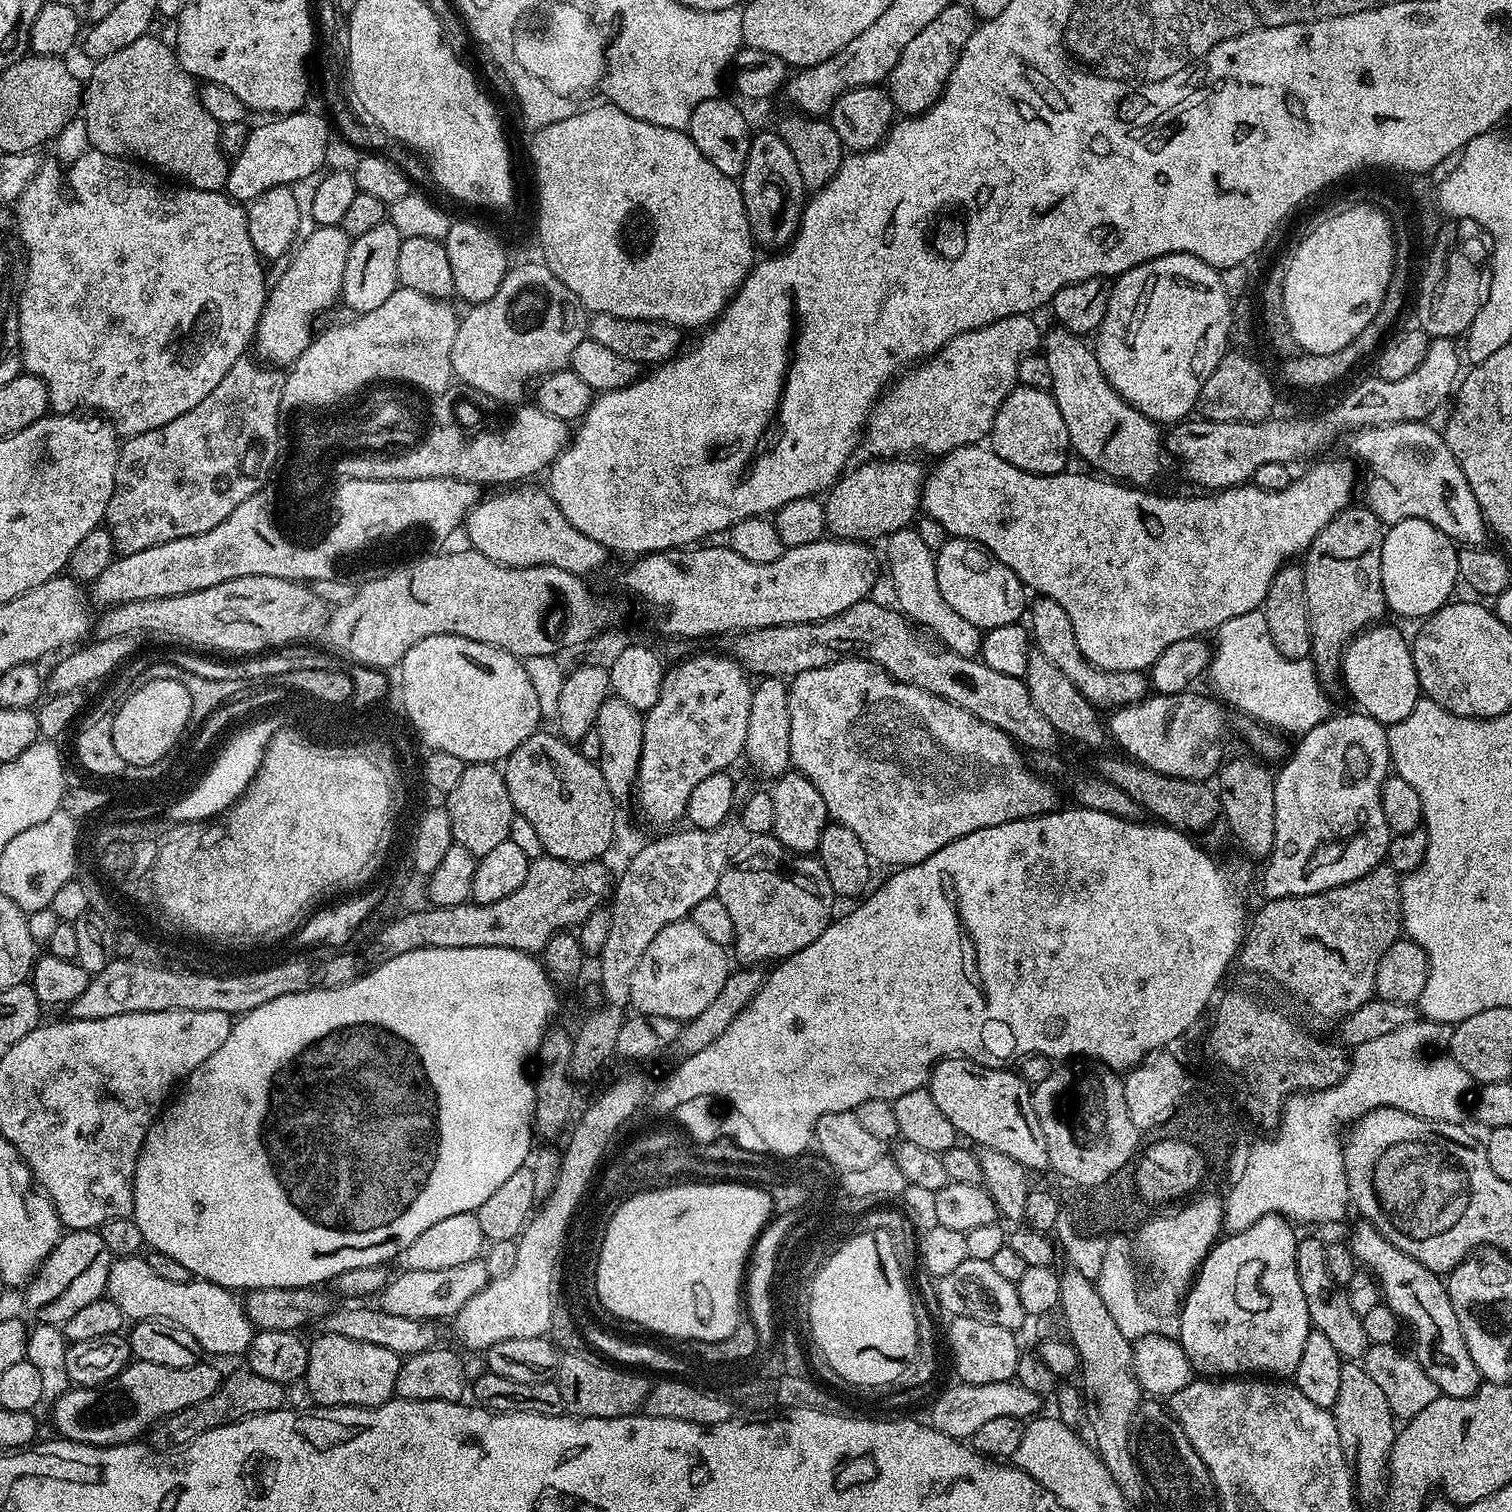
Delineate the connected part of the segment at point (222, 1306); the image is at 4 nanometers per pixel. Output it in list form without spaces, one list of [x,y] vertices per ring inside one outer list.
[[[140,1254],[113,1259],[106,1278],[106,1296],[129,1321],[169,1320],[182,1326],[182,1330],[198,1338],[207,1355],[209,1352],[212,1356],[243,1357],[254,1335],[254,1327],[235,1291],[199,1278],[190,1282],[170,1282],[160,1277]]]

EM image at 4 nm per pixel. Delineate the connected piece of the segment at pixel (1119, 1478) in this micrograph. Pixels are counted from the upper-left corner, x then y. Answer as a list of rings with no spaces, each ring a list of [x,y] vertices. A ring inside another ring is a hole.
[[[1075,1270],[1069,1271],[1069,1273],[1069,1276],[1064,1274],[1060,1278],[1058,1312],[1059,1315],[1064,1315],[1064,1328],[1068,1331],[1067,1339],[1076,1348],[1079,1375],[1084,1375],[1082,1393],[1085,1401],[1083,1405],[1086,1414],[1089,1415],[1089,1425],[1094,1426],[1097,1435],[1094,1447],[1100,1453],[1100,1460],[1106,1466],[1106,1470],[1110,1470],[1110,1478],[1114,1478],[1114,1482],[1118,1482],[1118,1490],[1122,1490],[1122,1494],[1129,1502],[1137,1502],[1136,1500],[1143,1498],[1144,1488],[1146,1492],[1146,1473],[1137,1461],[1132,1443],[1132,1426],[1136,1419],[1136,1411],[1140,1409],[1142,1403],[1140,1384],[1132,1370],[1133,1341],[1124,1337],[1122,1330],[1118,1330],[1118,1326],[1114,1323],[1110,1310],[1106,1310],[1106,1306],[1102,1306],[1102,1298],[1098,1294],[1095,1283]]]

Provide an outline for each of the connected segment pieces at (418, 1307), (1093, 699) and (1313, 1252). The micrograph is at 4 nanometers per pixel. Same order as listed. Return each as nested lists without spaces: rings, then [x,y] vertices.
[[[481,1258],[462,1266],[450,1266],[446,1270],[410,1270],[404,1268],[393,1275],[378,1293],[378,1307],[386,1314],[401,1318],[418,1318],[437,1322],[455,1318],[458,1310],[488,1285],[486,1262]]]
[[[1037,595],[1036,601],[1031,601],[1030,616],[1032,612],[1032,624],[1030,623],[1030,640],[1042,654],[1054,662],[1066,677],[1070,678],[1074,686],[1092,705],[1112,704],[1111,706],[1123,706],[1134,704],[1144,699],[1150,692],[1150,680],[1144,672],[1111,672],[1094,666],[1078,650],[1078,638],[1074,638],[1074,626],[1070,626],[1070,614],[1054,602],[1054,598]]]
[[[1316,1236],[1297,1239],[1296,1265],[1298,1266],[1298,1283],[1302,1285],[1302,1295],[1306,1297],[1306,1310],[1311,1327],[1317,1332],[1326,1334],[1326,1338],[1338,1350],[1341,1358],[1348,1362],[1356,1362],[1363,1357],[1369,1346],[1366,1330],[1360,1317],[1356,1315],[1354,1306],[1350,1306],[1348,1293],[1330,1274],[1326,1266],[1326,1244]]]

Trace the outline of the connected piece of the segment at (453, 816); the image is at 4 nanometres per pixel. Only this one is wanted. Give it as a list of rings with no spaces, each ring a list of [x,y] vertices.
[[[469,764],[458,786],[446,796],[452,838],[458,846],[466,846],[477,858],[490,854],[501,842],[509,840],[510,822],[514,815],[510,790],[506,790],[503,771],[496,764]]]

